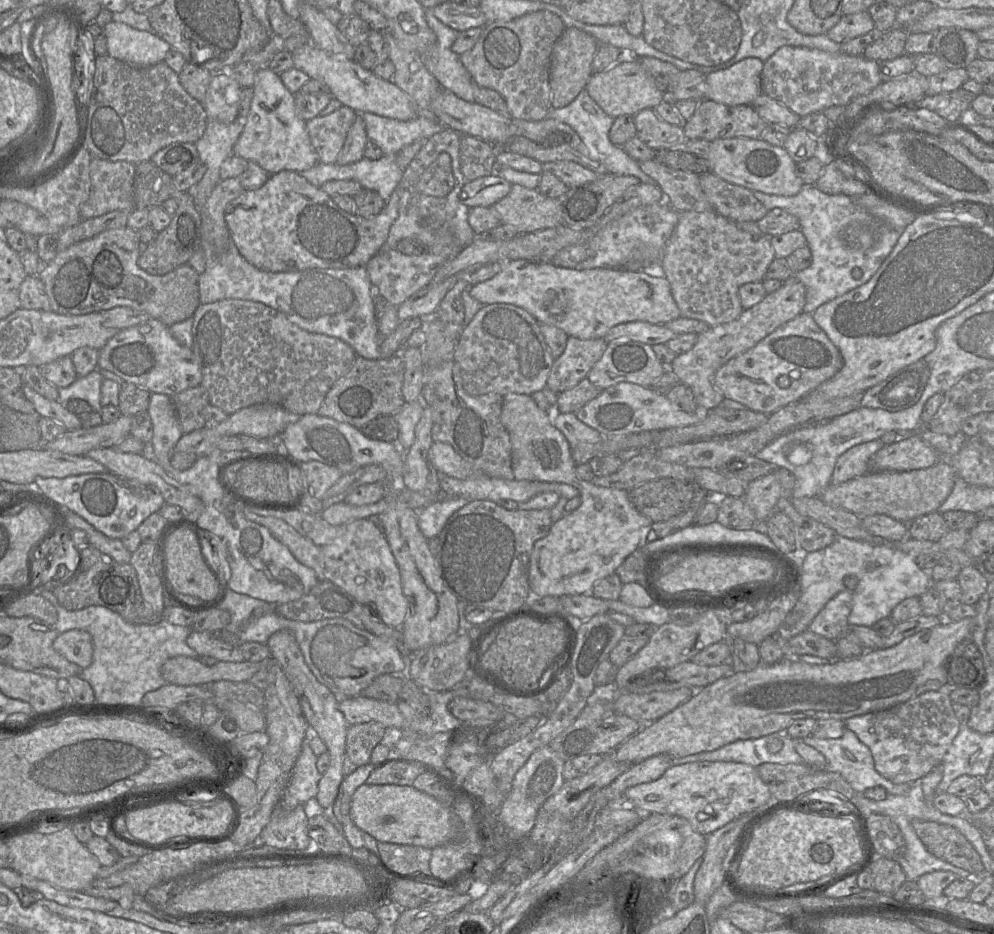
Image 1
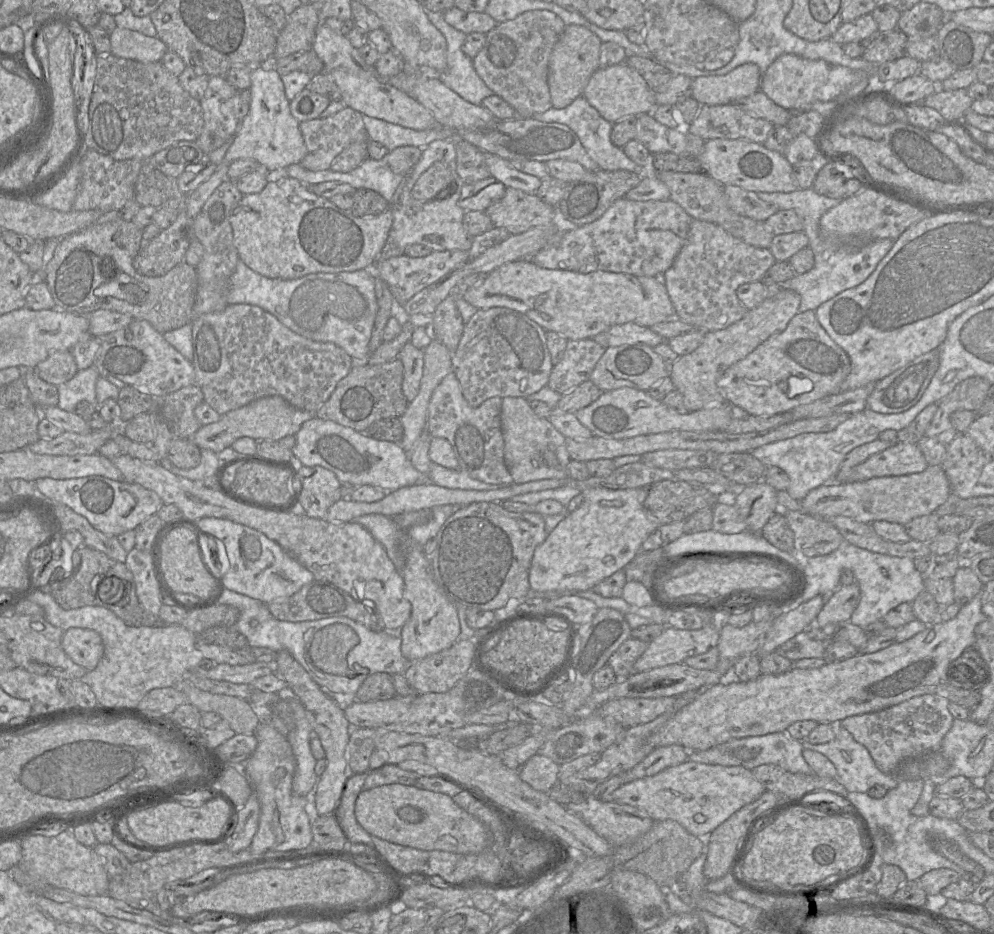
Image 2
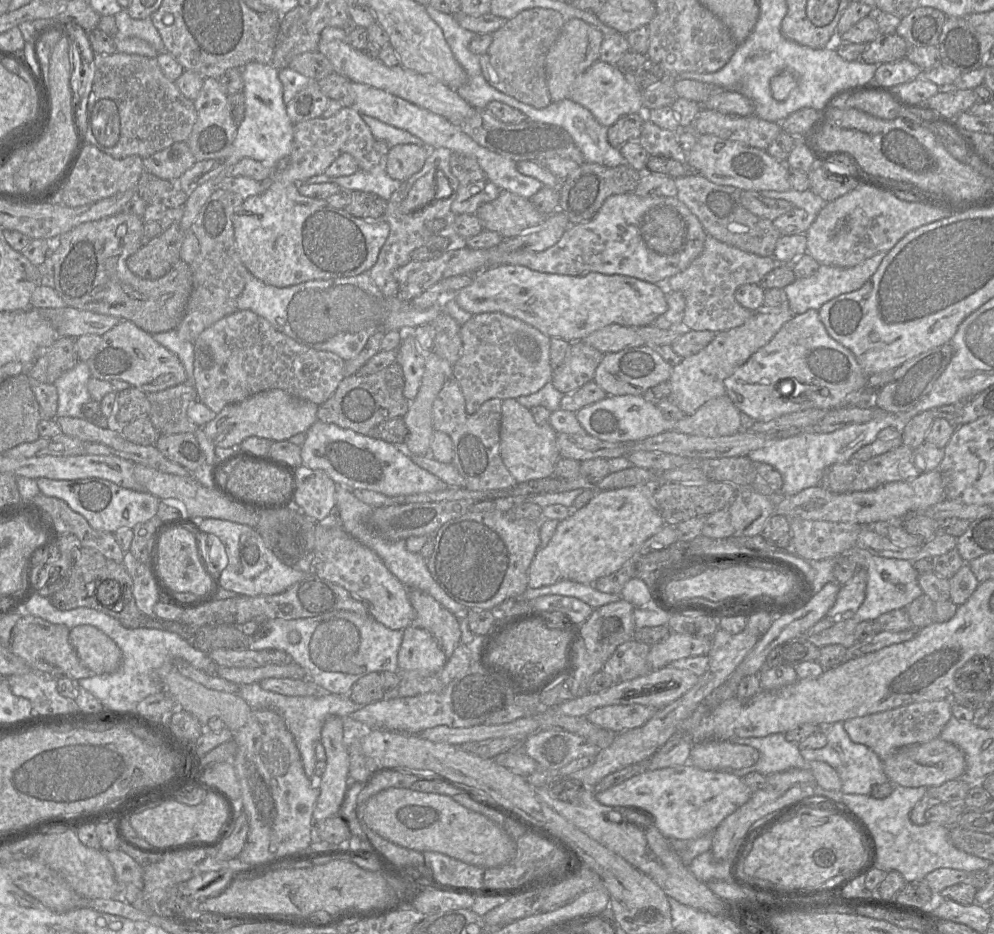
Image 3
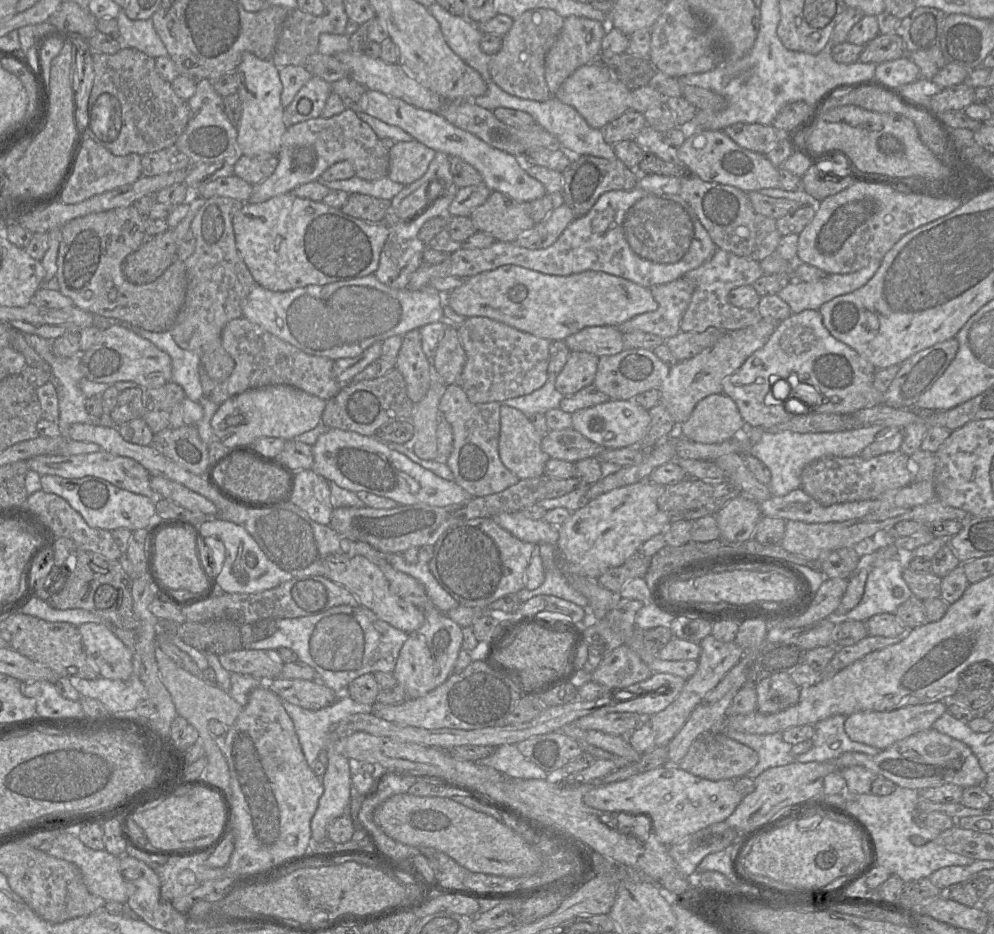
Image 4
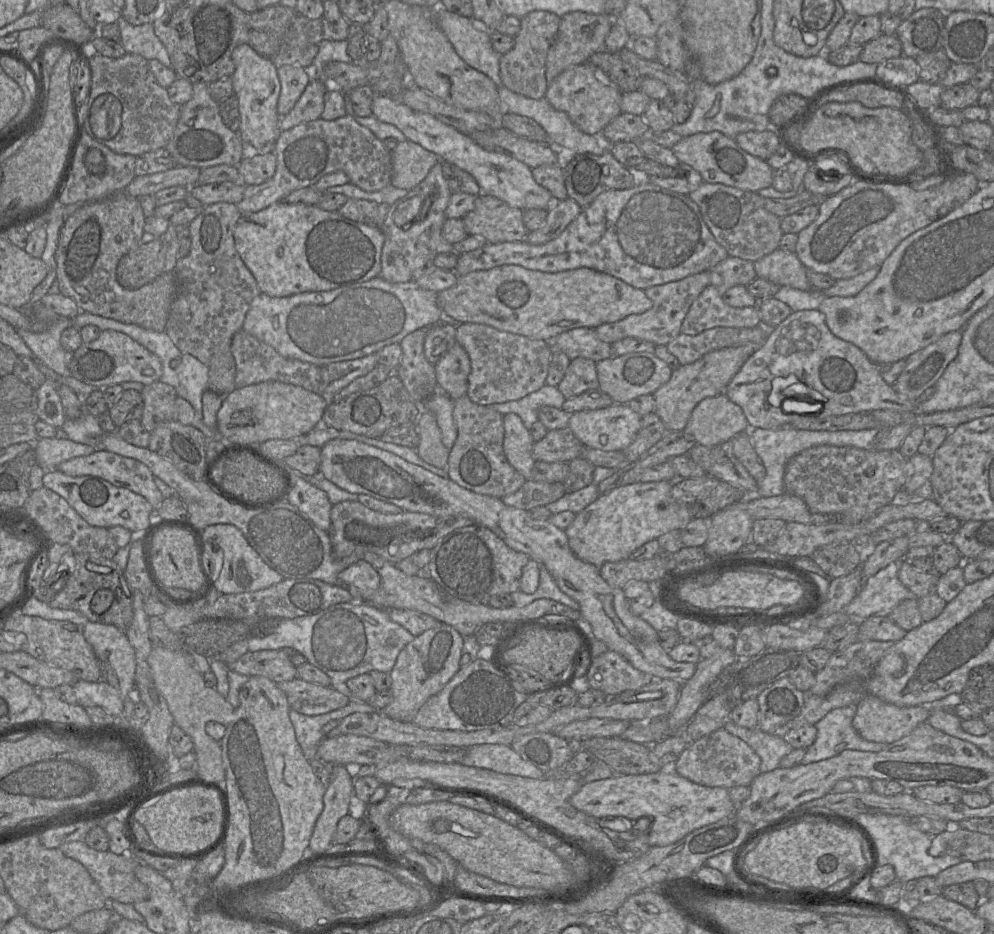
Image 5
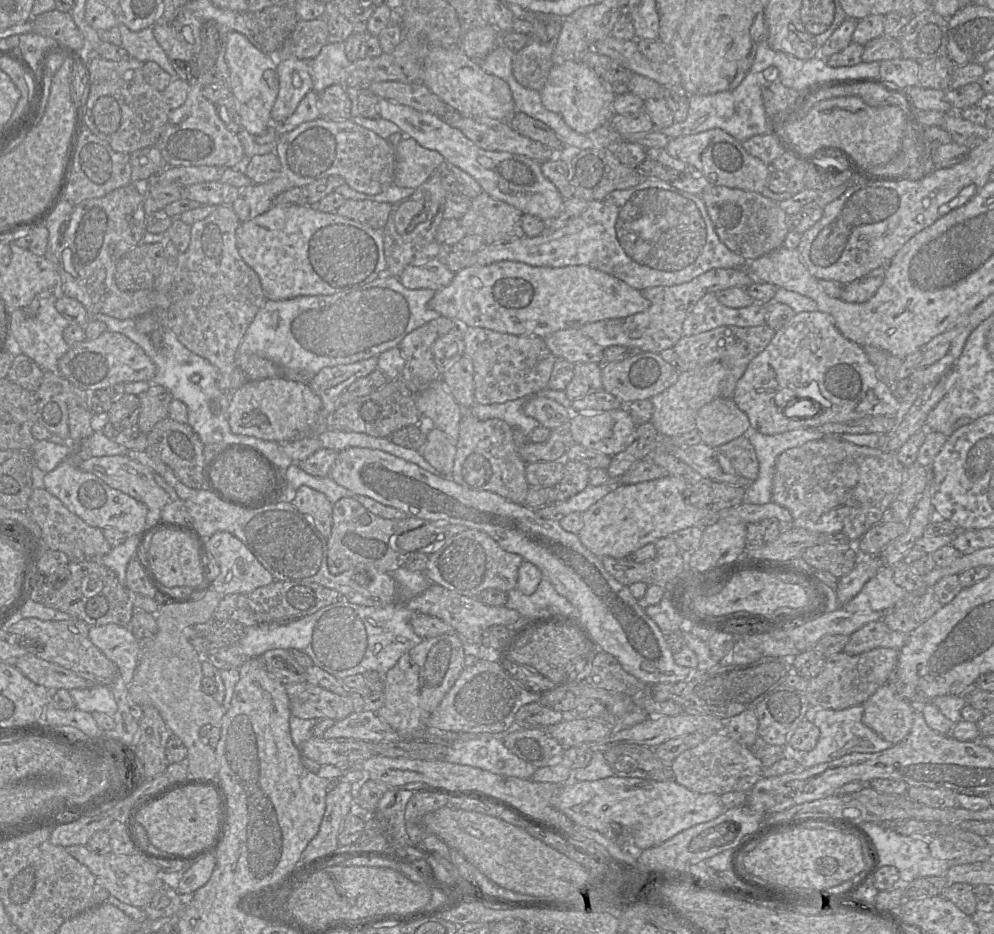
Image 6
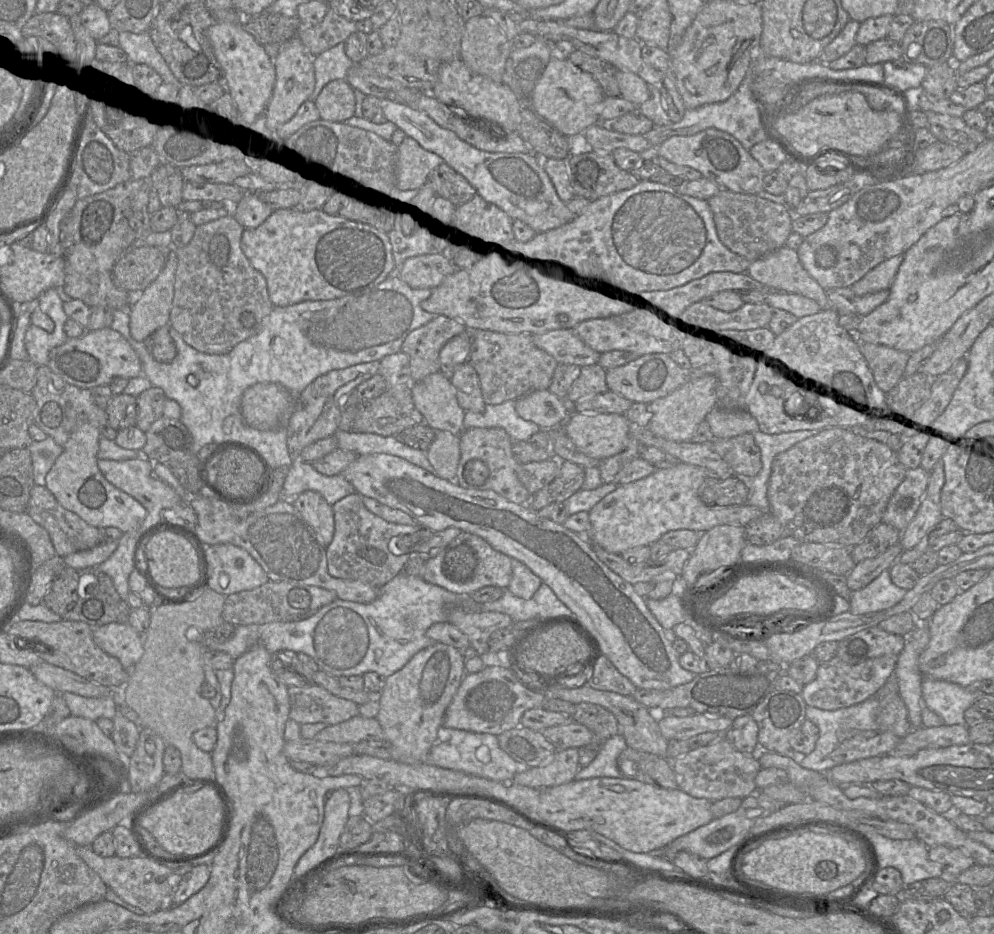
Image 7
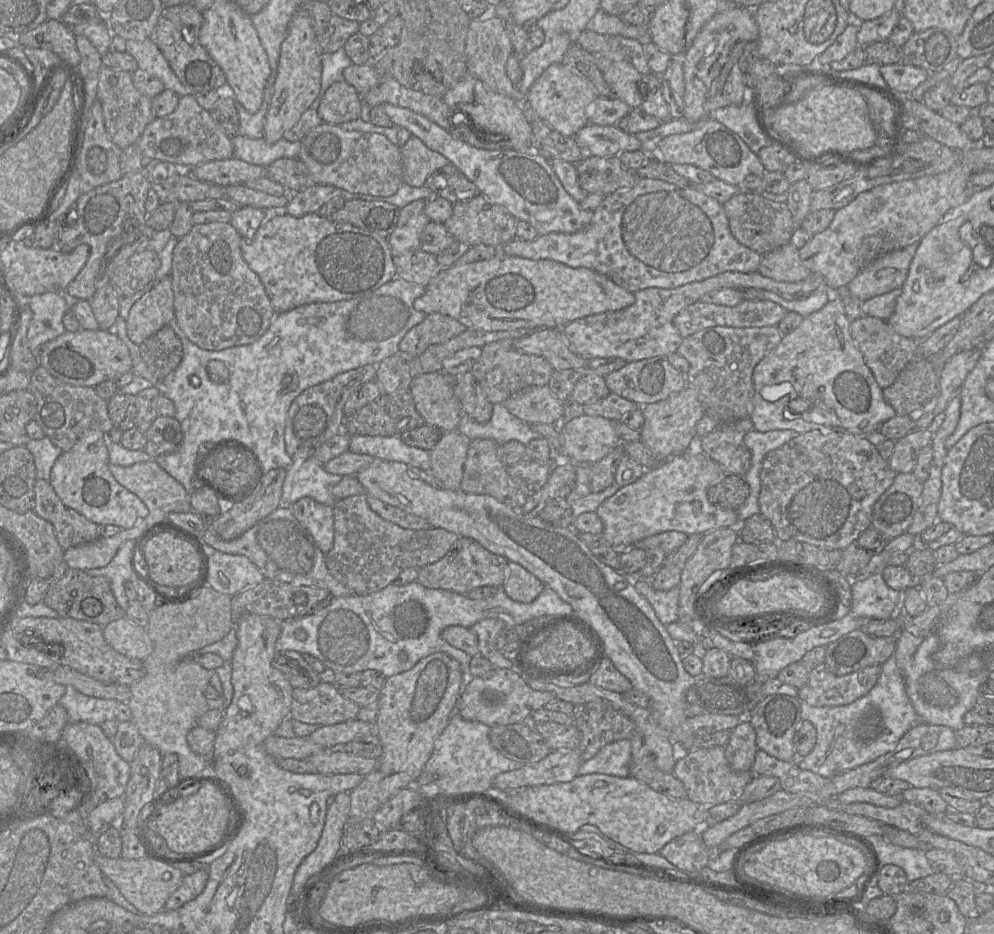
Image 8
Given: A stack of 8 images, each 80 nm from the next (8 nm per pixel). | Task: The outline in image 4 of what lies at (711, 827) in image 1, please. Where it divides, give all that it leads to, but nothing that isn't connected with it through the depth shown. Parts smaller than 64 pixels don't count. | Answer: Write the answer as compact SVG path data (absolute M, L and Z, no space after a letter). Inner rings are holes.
M665 765L611 784L598 784L584 796L585 805L603 812L625 812L644 815L652 821L652 831L666 846L677 844L686 837L718 822L725 821L741 803L743 795L735 789L734 780L711 781L697 777L677 765Z

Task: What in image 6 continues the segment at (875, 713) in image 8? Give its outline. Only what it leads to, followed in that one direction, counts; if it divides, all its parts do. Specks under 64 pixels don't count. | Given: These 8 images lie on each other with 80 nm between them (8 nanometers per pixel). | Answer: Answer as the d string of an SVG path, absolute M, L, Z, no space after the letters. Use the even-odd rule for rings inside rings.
M863 704L843 710L809 707L806 713L806 720L815 724L820 731L817 744L814 749L807 753L789 753L798 760L800 768L807 769L850 753L876 753L890 748L893 745L891 742L880 737L863 723L863 712Z

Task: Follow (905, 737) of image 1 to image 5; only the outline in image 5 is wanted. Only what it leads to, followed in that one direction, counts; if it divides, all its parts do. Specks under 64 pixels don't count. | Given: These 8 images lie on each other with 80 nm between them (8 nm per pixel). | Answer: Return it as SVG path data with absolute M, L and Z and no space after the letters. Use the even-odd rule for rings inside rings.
M867 695L857 704L852 725L858 734L868 741L891 744L910 734L919 724L927 722L930 713L930 706L899 707L874 695Z

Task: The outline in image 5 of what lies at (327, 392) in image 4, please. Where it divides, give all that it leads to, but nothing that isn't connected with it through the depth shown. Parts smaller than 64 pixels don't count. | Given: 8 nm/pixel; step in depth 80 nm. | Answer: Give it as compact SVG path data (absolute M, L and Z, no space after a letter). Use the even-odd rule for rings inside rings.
M243 329L234 335L231 342L231 352L236 363L236 388L266 381L278 381L300 386L321 396L321 367L317 365L286 358L280 355L273 347L260 341Z

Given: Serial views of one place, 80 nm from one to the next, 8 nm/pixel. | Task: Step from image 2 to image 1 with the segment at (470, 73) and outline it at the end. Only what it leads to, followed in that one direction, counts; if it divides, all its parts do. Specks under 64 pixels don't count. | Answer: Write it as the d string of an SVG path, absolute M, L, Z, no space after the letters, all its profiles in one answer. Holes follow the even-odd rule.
M426 9L425 17L437 40L432 49L420 55L422 62L441 88L467 102L474 102L474 92L478 86L463 66L460 55L452 50L459 32L443 24L431 9Z

